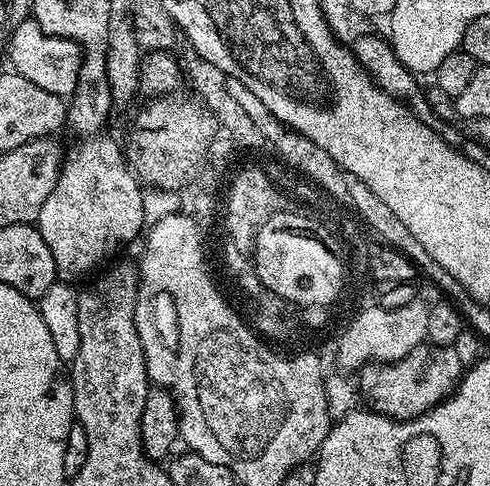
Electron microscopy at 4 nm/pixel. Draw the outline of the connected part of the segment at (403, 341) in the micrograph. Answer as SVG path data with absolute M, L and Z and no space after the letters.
M412 302L409 306L392 306L386 310L371 310L358 314L341 337L337 352L339 367L343 371L351 372L350 370L361 369L369 362L381 364L402 359L412 348L423 345L427 339L428 310L426 304Z

